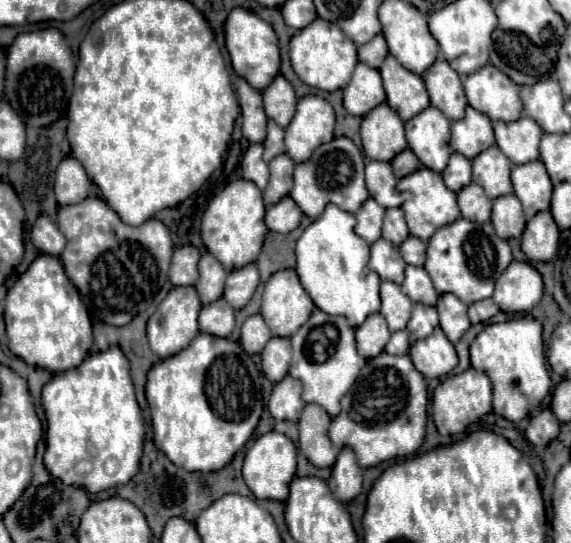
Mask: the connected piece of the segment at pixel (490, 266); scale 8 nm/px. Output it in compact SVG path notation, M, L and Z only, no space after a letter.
M461 217L435 231L427 243L427 261L423 267L429 273L437 293L453 293L469 305L491 297L497 277L511 261L513 257L509 243L495 235L491 223L477 223Z

